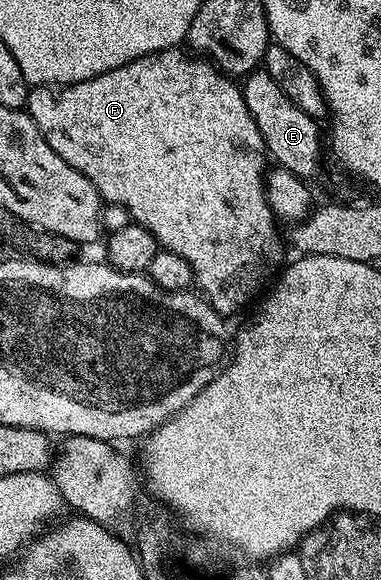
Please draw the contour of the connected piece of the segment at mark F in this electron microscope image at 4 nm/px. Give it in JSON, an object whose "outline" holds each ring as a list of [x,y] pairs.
{"outline":[[[182,49],[157,51],[136,61],[128,61],[108,73],[100,73],[100,77],[92,77],[88,81],[34,87],[26,96],[24,110],[32,117],[36,129],[40,129],[44,141],[48,141],[48,145],[52,145],[52,149],[56,149],[56,153],[60,153],[60,157],[64,157],[64,161],[72,165],[72,169],[80,169],[80,173],[84,173],[84,177],[88,177],[88,181],[96,185],[106,203],[124,205],[124,209],[130,211],[131,220],[146,229],[155,238],[159,248],[180,253],[180,257],[184,257],[184,261],[192,265],[194,281],[202,298],[207,299],[212,309],[216,309],[224,317],[231,317],[230,315],[236,314],[261,289],[262,282],[270,274],[273,276],[283,266],[284,239],[283,236],[282,239],[278,236],[278,231],[274,228],[276,220],[266,200],[268,152],[264,145],[264,137],[260,137],[260,129],[256,129],[256,121],[248,113],[248,105],[242,96],[241,86],[205,58],[195,57],[183,51]]]}

